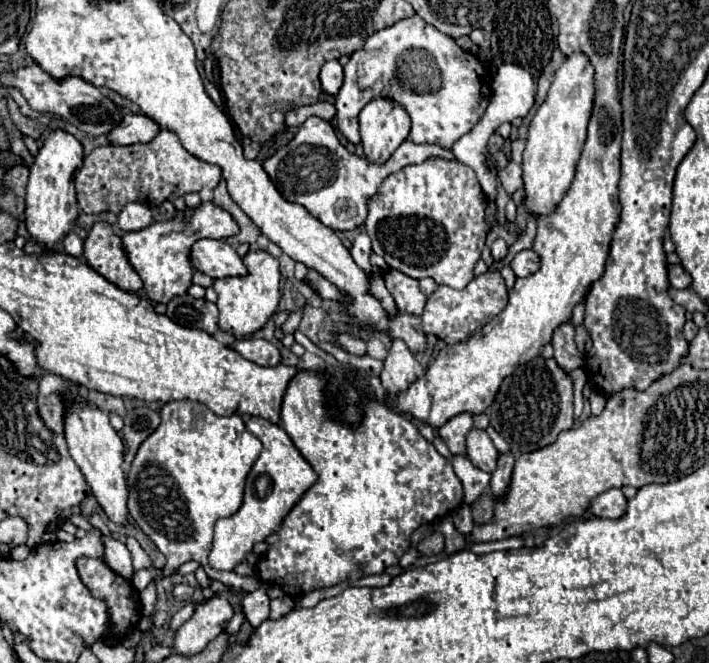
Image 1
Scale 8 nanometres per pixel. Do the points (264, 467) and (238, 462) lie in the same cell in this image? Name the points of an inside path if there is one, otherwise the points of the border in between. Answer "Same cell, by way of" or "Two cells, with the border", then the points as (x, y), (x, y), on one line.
Two cells, with the border (214, 538), (215, 524), (221, 518), (233, 516), (243, 505), (247, 476), (263, 451), (261, 441), (247, 430), (246, 423)

